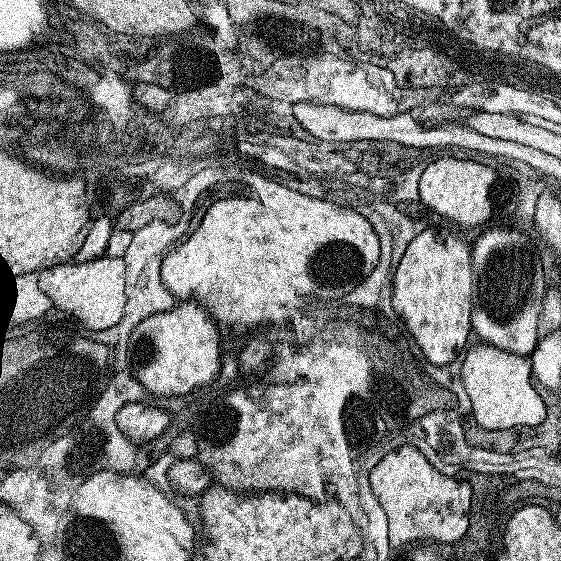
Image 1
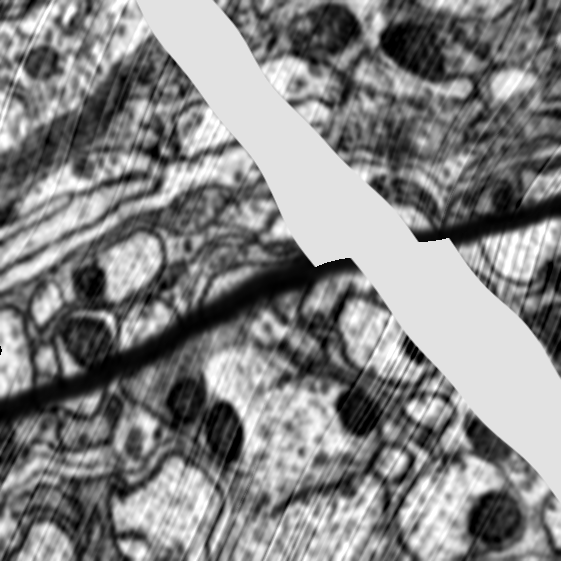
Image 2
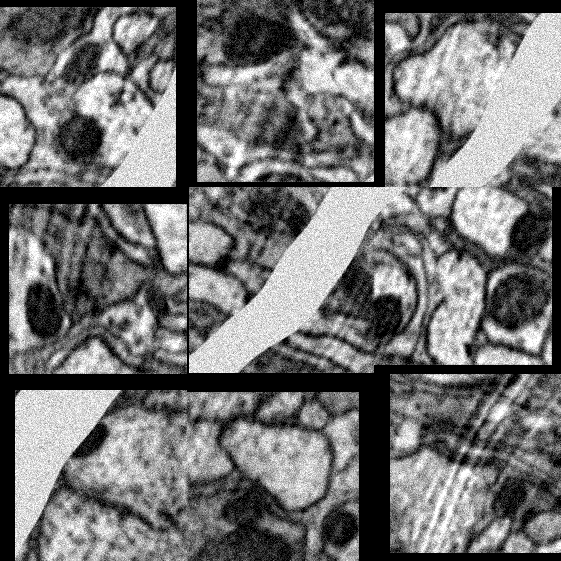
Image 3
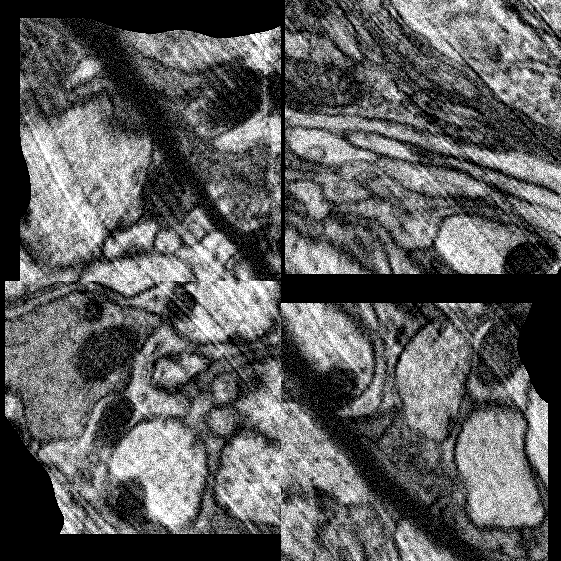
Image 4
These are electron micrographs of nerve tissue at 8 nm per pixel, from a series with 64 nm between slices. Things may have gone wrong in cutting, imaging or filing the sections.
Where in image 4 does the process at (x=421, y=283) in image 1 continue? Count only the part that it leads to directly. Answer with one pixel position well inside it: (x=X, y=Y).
(x=436, y=368)

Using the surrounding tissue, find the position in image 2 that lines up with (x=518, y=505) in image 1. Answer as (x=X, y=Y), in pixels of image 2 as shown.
(x=60, y=519)

